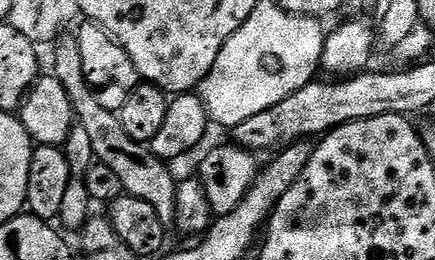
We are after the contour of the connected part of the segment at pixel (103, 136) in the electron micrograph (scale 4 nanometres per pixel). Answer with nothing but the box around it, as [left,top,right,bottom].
[51,34,177,226]

